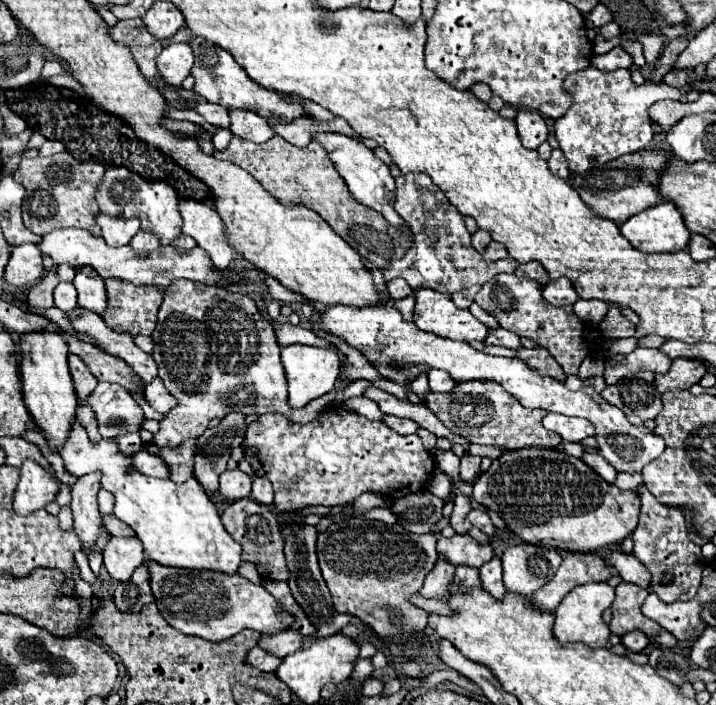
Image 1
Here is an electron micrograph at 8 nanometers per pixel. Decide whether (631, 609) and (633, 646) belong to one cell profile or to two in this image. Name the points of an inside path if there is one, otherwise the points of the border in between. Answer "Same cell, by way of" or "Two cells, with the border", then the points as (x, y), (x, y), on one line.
Two cells, with the border (621, 637), (624, 636), (624, 634), (627, 634), (628, 632), (639, 630), (640, 632), (644, 632), (644, 634), (653, 643)

